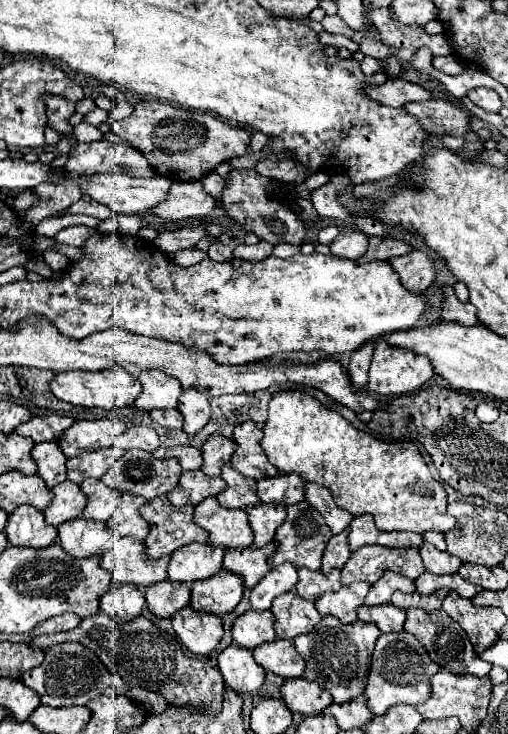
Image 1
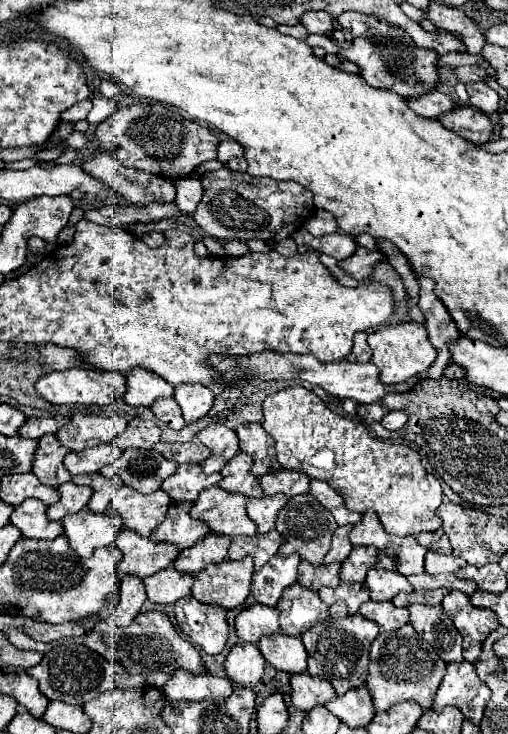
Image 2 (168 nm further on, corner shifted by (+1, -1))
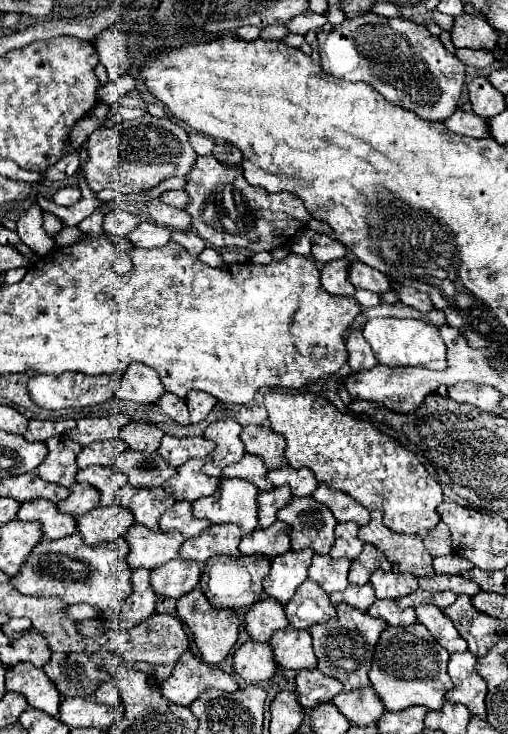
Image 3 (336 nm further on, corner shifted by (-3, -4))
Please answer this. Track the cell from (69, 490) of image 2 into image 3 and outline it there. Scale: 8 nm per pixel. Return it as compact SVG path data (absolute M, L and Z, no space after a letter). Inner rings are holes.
M76 483L72 489L72 493L58 503L58 511L60 513L68 513L72 517L82 517L86 511L94 509L100 505L100 493L96 487L88 485L88 483Z

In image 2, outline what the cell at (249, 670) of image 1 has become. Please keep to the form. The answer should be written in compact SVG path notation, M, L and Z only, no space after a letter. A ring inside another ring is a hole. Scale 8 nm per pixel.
M238 642L228 652L224 668L232 682L240 686L254 686L264 676L266 660L262 658L258 646L248 644L248 642Z

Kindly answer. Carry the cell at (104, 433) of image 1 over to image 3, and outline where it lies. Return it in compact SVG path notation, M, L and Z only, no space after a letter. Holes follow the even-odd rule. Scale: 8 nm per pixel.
M116 413L110 417L84 417L78 419L78 425L68 431L68 437L82 447L94 441L110 441L120 437L120 429L130 423L130 417L124 413Z

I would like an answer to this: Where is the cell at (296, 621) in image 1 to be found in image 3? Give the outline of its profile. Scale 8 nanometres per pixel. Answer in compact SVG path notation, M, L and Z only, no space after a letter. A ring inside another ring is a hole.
M304 581L296 589L284 611L290 621L290 627L294 629L308 629L316 623L326 623L336 617L336 607L314 581Z

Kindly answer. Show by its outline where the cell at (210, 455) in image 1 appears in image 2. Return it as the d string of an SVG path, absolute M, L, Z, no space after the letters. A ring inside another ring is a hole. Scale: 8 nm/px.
M212 424L206 426L204 430L198 432L198 440L208 446L212 450L212 454L208 456L208 460L204 460L202 468L206 474L212 472L220 472L224 468L224 464L238 454L238 436L234 430L230 430L224 424Z

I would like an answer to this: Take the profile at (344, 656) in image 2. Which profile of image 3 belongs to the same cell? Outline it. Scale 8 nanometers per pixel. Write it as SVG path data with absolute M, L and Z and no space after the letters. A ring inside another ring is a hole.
M348 603L336 605L336 619L320 625L312 625L308 631L314 641L314 653L318 657L318 669L334 679L338 679L346 691L368 687L368 673L370 673L370 661L374 653L374 645L380 637L380 633L388 627L386 621L380 621L376 617L370 617L368 613L362 613L354 609Z

